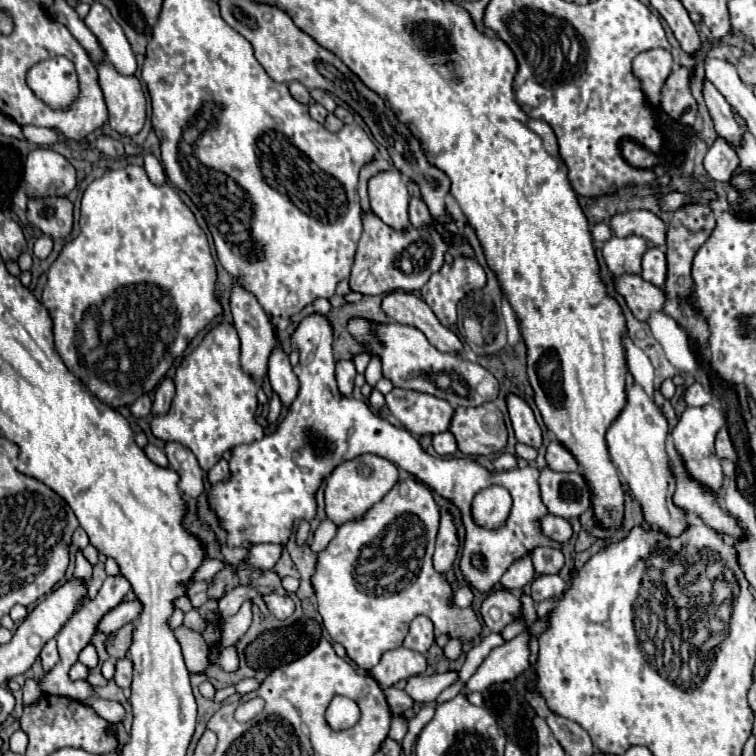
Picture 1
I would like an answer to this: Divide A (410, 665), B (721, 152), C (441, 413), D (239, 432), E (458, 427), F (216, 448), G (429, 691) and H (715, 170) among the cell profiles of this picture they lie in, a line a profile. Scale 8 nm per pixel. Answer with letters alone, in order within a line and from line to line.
A
B H
C
D F
E
G

